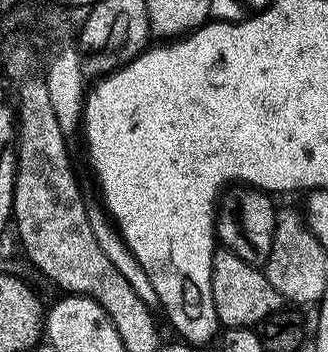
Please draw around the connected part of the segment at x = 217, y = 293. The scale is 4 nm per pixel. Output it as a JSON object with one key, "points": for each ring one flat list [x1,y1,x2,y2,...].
{"points":[[224,249,214,250,211,265,211,297,215,305,217,322,222,328,251,327,256,328,271,313,282,310,283,300,279,292,267,281,260,266,235,257,235,253]]}

